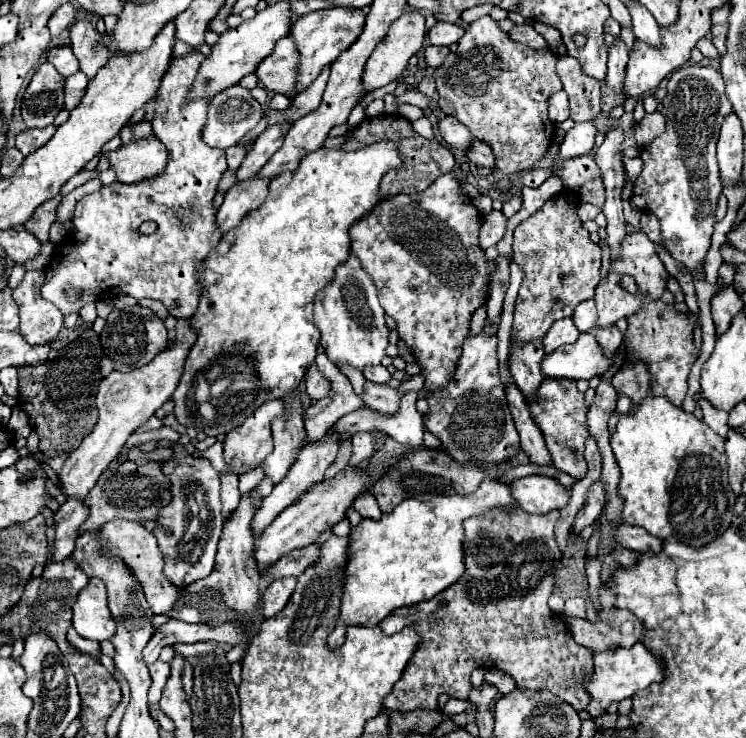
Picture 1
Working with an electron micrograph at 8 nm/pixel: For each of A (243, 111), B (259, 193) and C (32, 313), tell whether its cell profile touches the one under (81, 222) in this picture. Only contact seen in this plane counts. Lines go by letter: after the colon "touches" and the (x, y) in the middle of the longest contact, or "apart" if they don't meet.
A: touches (203, 130)
B: touches (216, 224)
C: touches (46, 299)

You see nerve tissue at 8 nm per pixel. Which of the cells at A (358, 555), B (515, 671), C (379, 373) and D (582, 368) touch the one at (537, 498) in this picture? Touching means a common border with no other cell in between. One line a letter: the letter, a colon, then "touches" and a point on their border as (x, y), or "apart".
A: touches (513, 496)
B: touches (536, 513)
C: apart
D: apart

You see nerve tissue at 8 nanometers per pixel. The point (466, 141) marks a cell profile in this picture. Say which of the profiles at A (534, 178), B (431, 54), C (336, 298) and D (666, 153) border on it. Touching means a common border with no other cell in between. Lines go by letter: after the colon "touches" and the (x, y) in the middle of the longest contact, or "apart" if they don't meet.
A: apart
B: apart
C: apart
D: apart

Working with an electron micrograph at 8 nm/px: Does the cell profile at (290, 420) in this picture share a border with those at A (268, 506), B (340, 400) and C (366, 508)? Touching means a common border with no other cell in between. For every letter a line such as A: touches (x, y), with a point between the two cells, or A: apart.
A: touches (292, 463)
B: touches (305, 430)
C: apart

